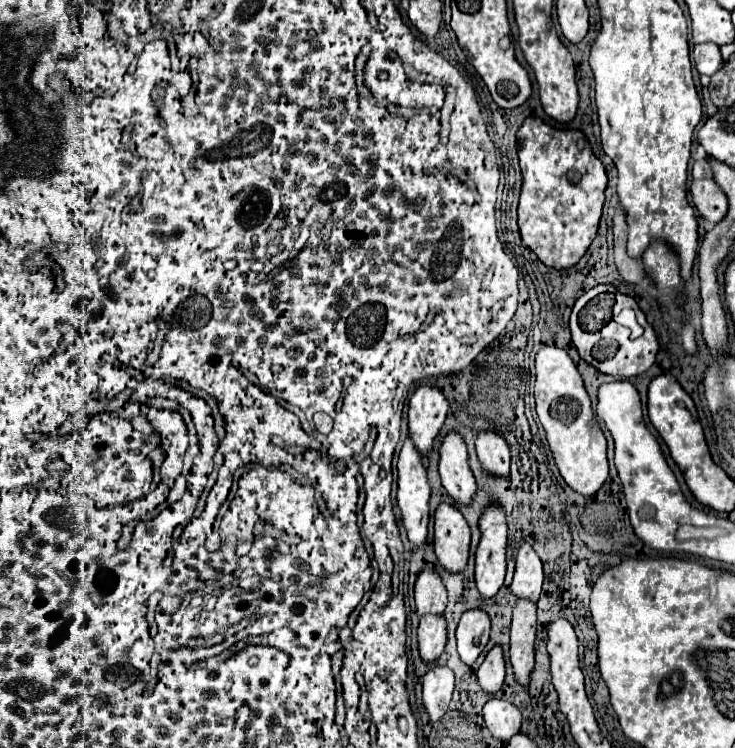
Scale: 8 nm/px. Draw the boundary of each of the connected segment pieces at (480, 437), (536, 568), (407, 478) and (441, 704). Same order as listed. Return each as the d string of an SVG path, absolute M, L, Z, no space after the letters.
M480 431L476 435L476 451L478 459L492 475L506 477L510 473L510 449L502 435L494 431Z
M522 541L516 555L516 571L514 571L514 581L510 589L518 599L538 601L542 581L544 581L542 561L532 549L532 545L528 541Z
M406 437L398 457L398 507L412 545L422 545L428 533L430 485L422 455Z
M434 665L424 675L424 707L432 723L438 721L448 709L452 691L454 691L454 673L448 665Z

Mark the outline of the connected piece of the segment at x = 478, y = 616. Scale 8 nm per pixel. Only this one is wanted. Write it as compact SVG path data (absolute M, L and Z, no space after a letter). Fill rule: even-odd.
M468 609L458 623L456 639L458 653L466 665L472 665L476 657L484 651L490 635L490 617L482 609Z

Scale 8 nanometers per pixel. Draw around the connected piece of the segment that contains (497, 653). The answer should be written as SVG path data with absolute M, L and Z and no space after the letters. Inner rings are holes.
M494 645L484 663L480 665L478 669L478 683L480 687L486 691L486 693L496 693L500 687L502 687L502 681L504 681L504 653L502 653L502 647Z

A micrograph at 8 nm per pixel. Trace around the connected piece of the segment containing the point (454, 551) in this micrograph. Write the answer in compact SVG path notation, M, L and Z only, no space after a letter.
M440 503L434 513L434 549L438 561L452 573L468 563L470 527L452 503Z

